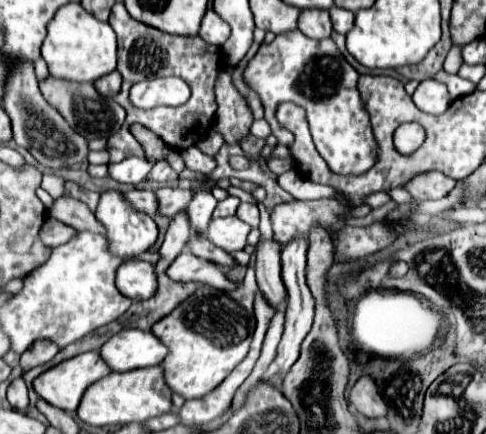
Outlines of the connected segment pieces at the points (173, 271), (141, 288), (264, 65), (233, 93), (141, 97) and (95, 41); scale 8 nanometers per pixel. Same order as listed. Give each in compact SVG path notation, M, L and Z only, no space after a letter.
M181 252L167 268L167 276L173 278L175 282L203 282L207 286L221 288L221 290L235 288L235 284L231 284L223 276L223 270L217 264L201 260L191 252Z
M141 260L123 262L117 270L117 288L131 300L145 300L157 292L155 266Z
M299 30L277 34L271 44L263 42L243 72L243 80L261 98L265 120L279 144L289 146L293 134L277 122L275 112L281 102L293 102L307 110L313 142L329 168L337 174L363 174L375 164L375 138L357 90L357 78L357 70L339 56L331 38L311 40Z
M229 68L221 72L215 90L217 90L219 110L215 114L213 130L223 136L225 144L239 144L243 138L249 136L249 126L253 122L253 116L241 94L231 84Z
M151 76L134 84L129 91L129 100L140 108L152 108L158 105L181 106L189 100L189 86L175 76Z
M71 2L61 6L47 24L47 36L41 46L41 56L49 66L49 74L73 82L93 82L115 70L117 42L109 22L99 22L81 4Z

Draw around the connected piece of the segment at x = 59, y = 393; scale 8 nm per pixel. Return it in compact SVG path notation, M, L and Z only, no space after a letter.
M83 352L75 358L69 358L69 360L63 360L59 362L57 366L45 370L43 374L39 374L35 380L33 380L33 390L37 392L39 398L43 398L45 402L65 410L65 412L75 412L79 402L81 402L81 396L83 392L93 384L97 382L99 378L107 376L111 372L111 368L101 360L99 352Z

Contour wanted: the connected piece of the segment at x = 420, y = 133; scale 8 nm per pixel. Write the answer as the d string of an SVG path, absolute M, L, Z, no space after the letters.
M410 123L397 128L393 135L393 142L399 153L410 155L423 144L425 138L424 128L417 123Z

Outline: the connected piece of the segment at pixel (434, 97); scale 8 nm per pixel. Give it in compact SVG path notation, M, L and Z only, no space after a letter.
M423 80L413 94L413 102L419 110L439 116L449 108L451 96L449 96L445 84L437 82L437 80Z

